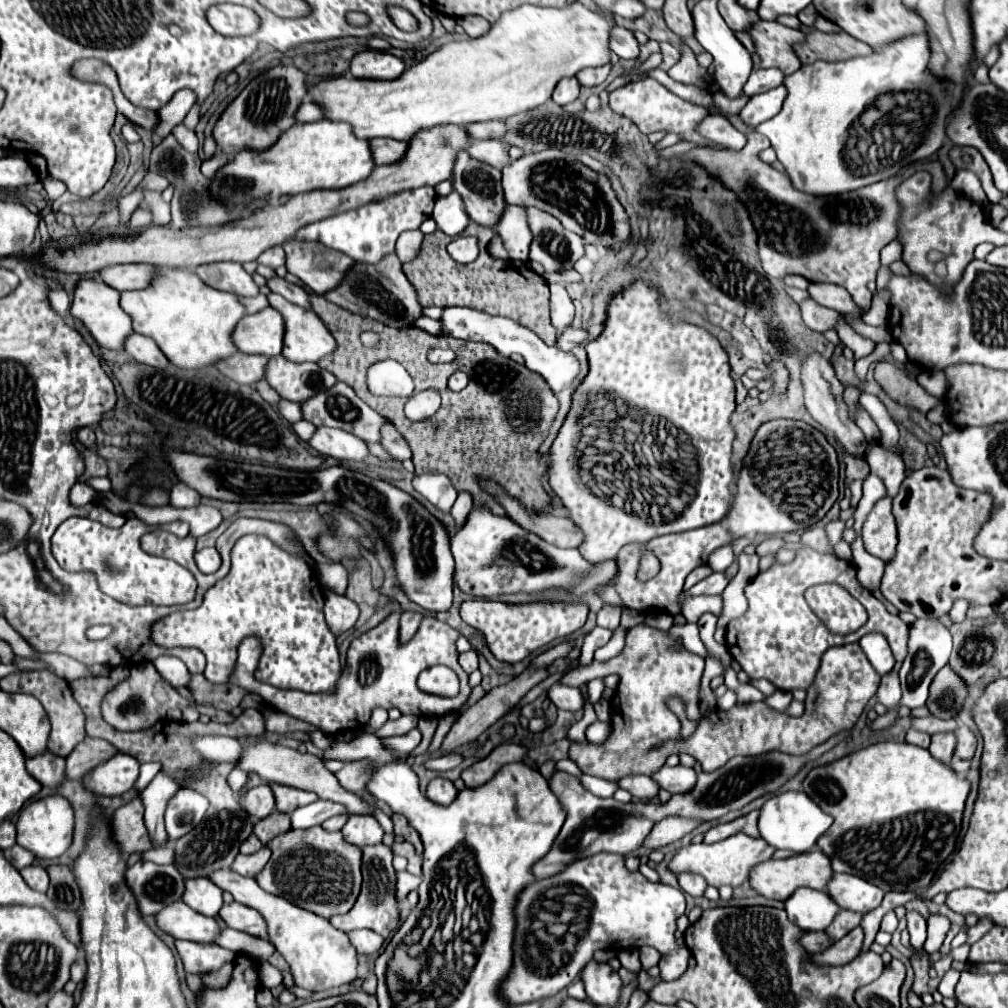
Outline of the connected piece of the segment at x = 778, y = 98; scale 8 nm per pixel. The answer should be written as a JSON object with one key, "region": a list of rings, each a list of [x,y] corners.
{"region":[[[776,87],[766,93],[754,95],[750,99],[750,103],[742,109],[742,121],[748,127],[756,127],[756,123],[768,121],[770,117],[774,117],[780,111],[780,107],[786,99],[786,93],[788,93],[786,87]]]}

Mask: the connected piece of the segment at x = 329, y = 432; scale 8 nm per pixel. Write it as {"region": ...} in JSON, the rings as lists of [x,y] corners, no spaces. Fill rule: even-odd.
{"region":[[[318,427],[308,445],[320,455],[328,455],[338,461],[362,461],[368,455],[366,443],[342,429]]]}

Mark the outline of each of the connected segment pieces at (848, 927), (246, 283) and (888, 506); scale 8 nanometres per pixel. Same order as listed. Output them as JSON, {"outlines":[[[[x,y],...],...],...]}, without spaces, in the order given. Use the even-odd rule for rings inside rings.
{"outlines":[[[[840,911],[836,917],[834,917],[834,923],[830,923],[830,927],[826,929],[826,933],[838,941],[842,939],[848,931],[852,931],[854,927],[858,927],[862,921],[862,915],[860,913],[854,913],[854,911]]],[[[208,263],[196,267],[196,275],[210,287],[218,291],[228,291],[244,297],[258,295],[258,285],[244,271],[240,263]]],[[[882,497],[874,509],[868,513],[866,523],[862,527],[862,539],[864,539],[864,549],[882,559],[890,561],[894,557],[894,547],[896,547],[896,523],[892,515],[892,499]]]]}

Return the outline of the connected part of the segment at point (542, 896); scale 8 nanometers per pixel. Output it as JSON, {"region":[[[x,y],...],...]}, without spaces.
{"region":[[[598,853],[590,859],[578,859],[578,863],[570,863],[566,871],[552,875],[550,879],[534,881],[530,887],[524,887],[522,893],[518,893],[518,903],[514,905],[514,967],[510,969],[512,975],[508,975],[506,983],[502,983],[502,999],[506,999],[510,1005],[518,1005],[556,995],[574,981],[574,977],[584,969],[598,949],[630,949],[652,945],[662,953],[660,977],[664,981],[674,981],[684,973],[690,957],[690,951],[686,947],[678,947],[674,939],[676,919],[684,913],[684,909],[686,901],[680,889],[664,883],[650,883],[642,873],[628,871],[624,857],[620,855]]]}

